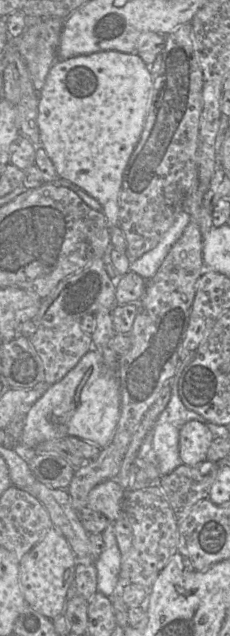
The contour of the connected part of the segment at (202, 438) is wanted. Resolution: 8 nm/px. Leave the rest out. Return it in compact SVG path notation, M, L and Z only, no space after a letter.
M197 420L188 421L180 430L179 455L184 465L194 466L207 460L207 451L214 435Z

